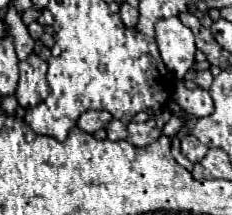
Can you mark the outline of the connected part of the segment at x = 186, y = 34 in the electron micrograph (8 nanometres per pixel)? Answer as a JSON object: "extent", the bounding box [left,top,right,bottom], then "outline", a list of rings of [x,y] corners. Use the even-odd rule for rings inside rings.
{"extent":[155,17,197,79],"outline":[[[179,17],[161,19],[155,25],[155,39],[167,69],[171,69],[177,79],[183,79],[185,73],[193,67],[197,51],[191,29],[185,27]]]}

